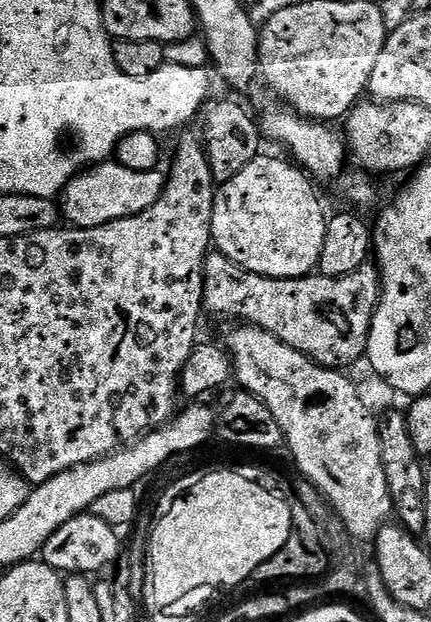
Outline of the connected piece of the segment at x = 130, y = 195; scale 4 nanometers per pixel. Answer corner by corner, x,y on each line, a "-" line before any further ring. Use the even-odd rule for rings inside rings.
118,161
90,166
74,175
59,196
64,222
77,229
98,227
128,215
143,213
143,209
151,209
151,205
159,201
165,188
165,180
166,176
160,170
136,172
135,169
125,168

